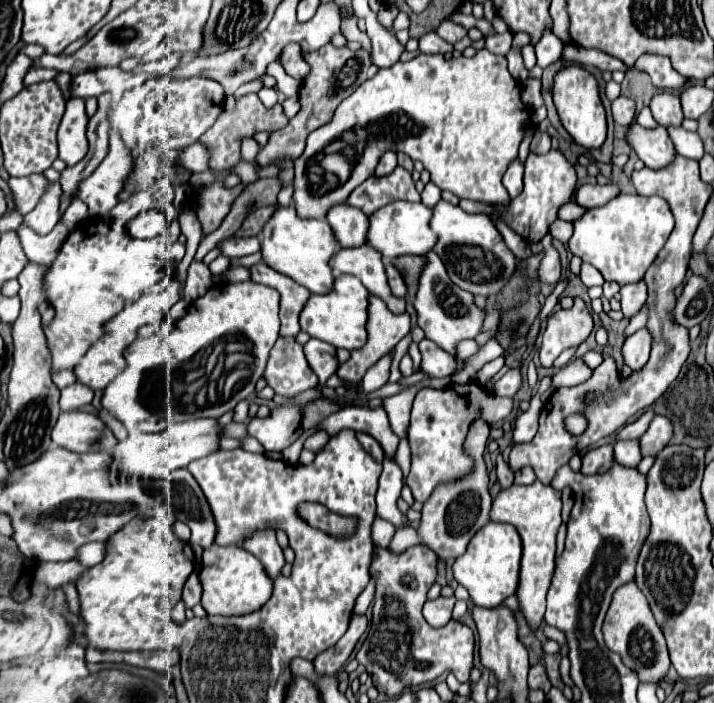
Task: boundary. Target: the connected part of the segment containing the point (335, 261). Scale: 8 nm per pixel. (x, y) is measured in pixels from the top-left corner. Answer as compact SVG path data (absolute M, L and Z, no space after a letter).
M364 244L358 248L340 248L336 252L336 258L332 258L332 268L338 272L352 274L364 282L370 294L382 298L392 314L402 314L406 308L404 298L396 298L390 292L390 286L386 282L384 264L380 260L380 254L372 250L372 246Z

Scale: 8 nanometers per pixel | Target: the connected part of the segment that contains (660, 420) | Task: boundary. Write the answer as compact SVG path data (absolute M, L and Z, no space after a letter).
M664 416L652 418L648 430L638 438L642 456L656 456L672 438L672 424Z

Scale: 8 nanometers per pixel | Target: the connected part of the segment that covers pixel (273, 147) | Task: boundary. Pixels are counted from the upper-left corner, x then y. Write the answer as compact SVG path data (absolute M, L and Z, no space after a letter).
M332 44L322 46L316 52L304 52L304 60L310 66L310 74L308 74L308 78L304 78L304 82L300 86L300 112L282 130L270 134L268 144L256 156L256 166L260 166L260 168L264 168L280 158L296 160L304 152L306 136L312 130L316 130L332 120L338 104L344 98L348 98L366 80L366 72L370 68L370 56L364 48L352 52L350 48L334 48Z

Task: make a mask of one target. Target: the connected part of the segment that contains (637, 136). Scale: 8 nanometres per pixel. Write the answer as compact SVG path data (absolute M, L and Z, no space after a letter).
M632 122L626 130L626 142L636 152L636 156L648 168L654 168L654 170L668 166L676 156L674 144L668 138L668 132L664 126L644 128Z

